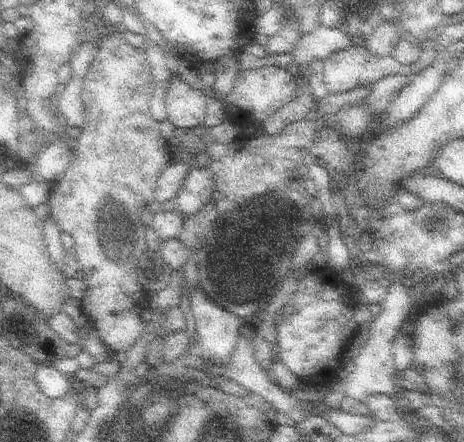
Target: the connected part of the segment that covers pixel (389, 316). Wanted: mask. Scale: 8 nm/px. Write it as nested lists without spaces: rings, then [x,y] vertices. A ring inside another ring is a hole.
[[[394,280],[394,286],[388,290],[388,296],[380,306],[382,306],[382,312],[376,318],[372,318],[370,324],[366,326],[370,332],[366,346],[362,346],[362,350],[352,356],[352,362],[350,362],[352,370],[346,370],[346,376],[344,376],[346,398],[352,398],[362,404],[372,394],[384,394],[396,402],[398,376],[396,376],[396,364],[394,364],[394,340],[400,334],[400,326],[416,310],[416,304],[408,298],[408,288],[402,286],[398,280]]]

